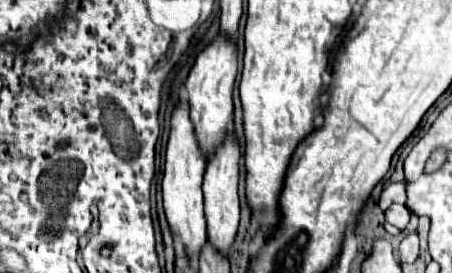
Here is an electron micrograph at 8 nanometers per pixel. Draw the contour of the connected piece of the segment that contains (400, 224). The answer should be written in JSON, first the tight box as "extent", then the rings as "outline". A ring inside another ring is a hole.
{"extent":[386,205,410,231],"outline":[[[392,205],[388,211],[386,211],[386,221],[392,223],[394,227],[398,227],[400,231],[406,229],[406,225],[410,223],[410,211],[406,205]]]}

